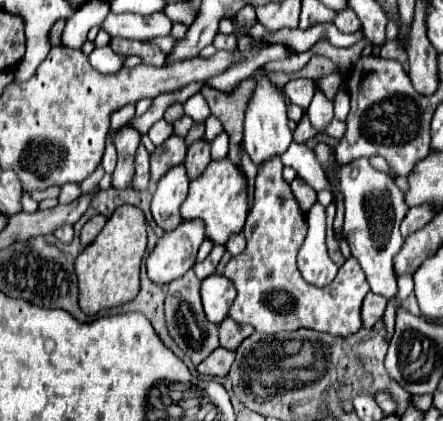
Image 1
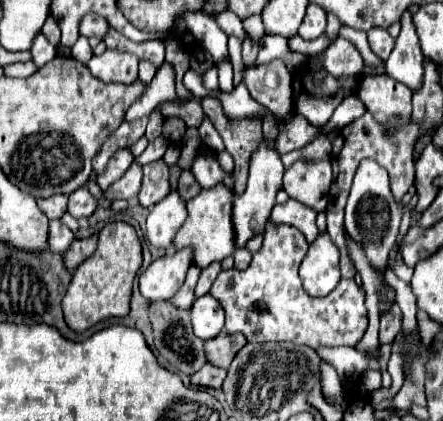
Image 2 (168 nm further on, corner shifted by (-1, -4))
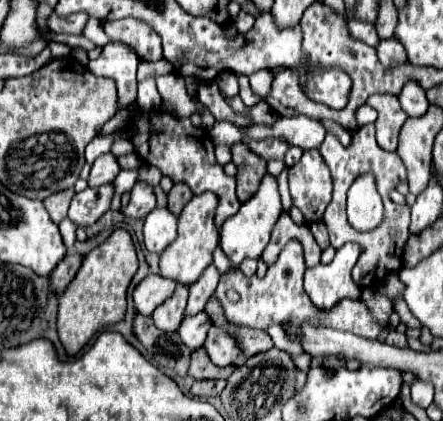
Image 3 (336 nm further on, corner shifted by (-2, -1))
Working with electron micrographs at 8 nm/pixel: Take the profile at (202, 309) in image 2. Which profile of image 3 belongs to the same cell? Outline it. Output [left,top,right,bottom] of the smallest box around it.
[178,311,212,349]

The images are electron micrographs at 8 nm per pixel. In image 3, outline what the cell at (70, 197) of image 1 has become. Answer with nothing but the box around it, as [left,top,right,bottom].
[68,185,114,227]

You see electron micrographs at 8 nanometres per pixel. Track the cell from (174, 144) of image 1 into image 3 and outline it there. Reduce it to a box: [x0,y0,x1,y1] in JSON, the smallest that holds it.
[122,181,156,219]

